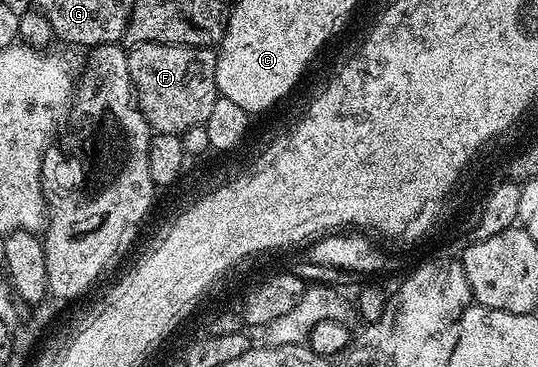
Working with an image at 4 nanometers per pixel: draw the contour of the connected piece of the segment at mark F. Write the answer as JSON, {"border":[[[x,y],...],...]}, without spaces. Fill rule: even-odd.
{"border":[[[138,43],[127,52],[128,78],[134,92],[134,103],[143,122],[149,123],[153,132],[162,135],[180,135],[191,127],[203,128],[213,112],[218,98],[216,90],[216,56],[210,47],[179,47],[173,43]]]}

